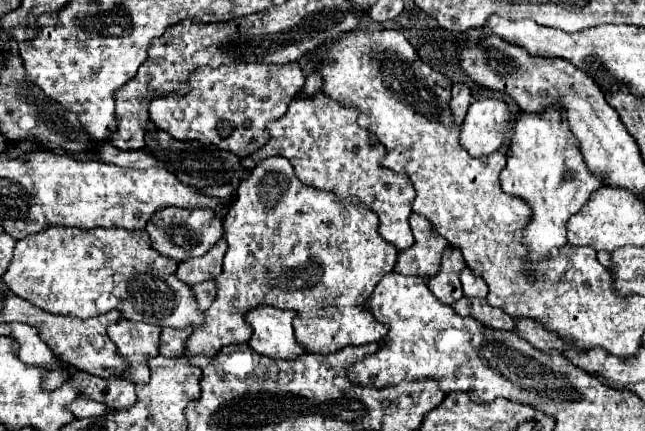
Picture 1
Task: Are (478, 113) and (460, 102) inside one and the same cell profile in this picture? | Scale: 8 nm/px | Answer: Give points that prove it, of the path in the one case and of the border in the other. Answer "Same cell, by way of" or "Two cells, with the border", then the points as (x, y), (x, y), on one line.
Two cells, with the border (460, 126), (464, 122), (464, 117), (466, 117), (466, 113), (470, 108), (471, 102), (474, 100)

